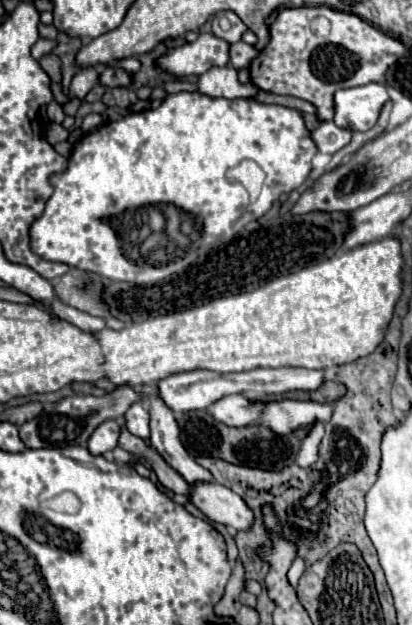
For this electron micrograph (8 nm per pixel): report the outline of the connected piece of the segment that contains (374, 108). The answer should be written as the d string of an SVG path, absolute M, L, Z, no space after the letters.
M371 82L367 86L355 86L335 92L335 124L349 126L351 130L369 130L375 126L383 104L389 100L387 86L381 82Z

